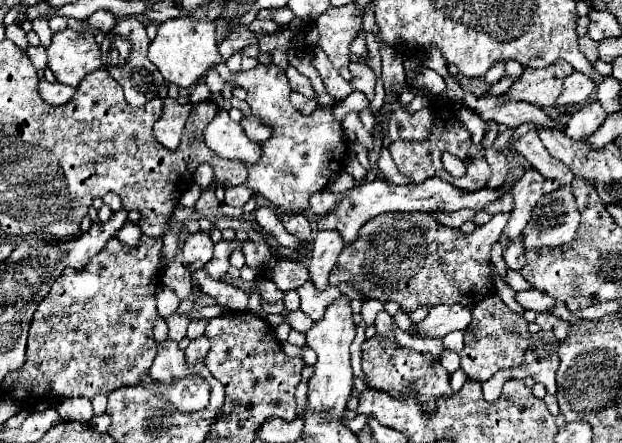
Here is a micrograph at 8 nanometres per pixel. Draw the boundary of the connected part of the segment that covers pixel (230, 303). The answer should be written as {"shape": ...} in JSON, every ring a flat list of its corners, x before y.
{"shape":[[203,269,195,271,193,277,195,277,195,281,199,281,201,291,205,295,213,297,221,307,229,307,231,311,245,311,247,309,249,295,241,287,235,287,225,281,215,281,209,275,205,275]]}

